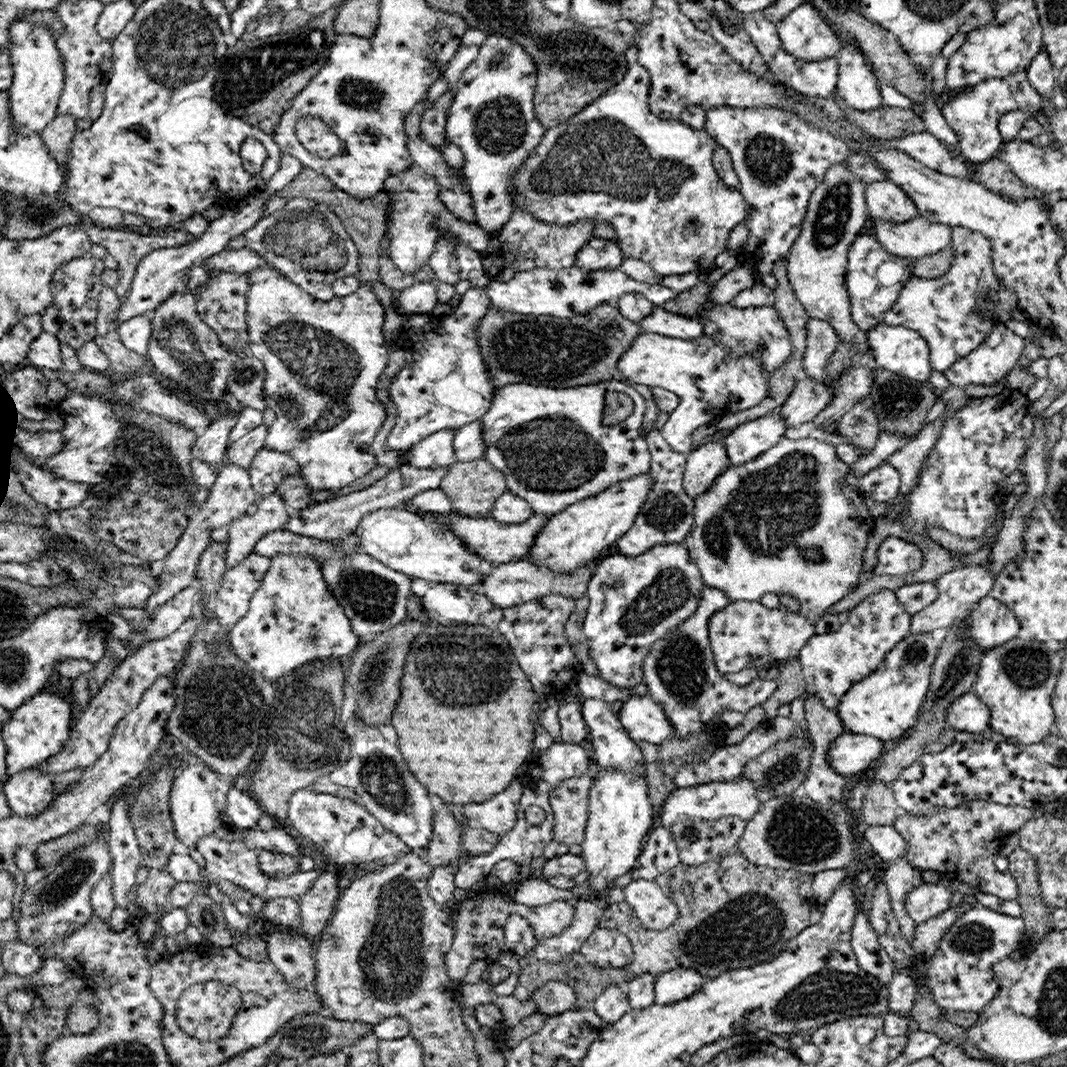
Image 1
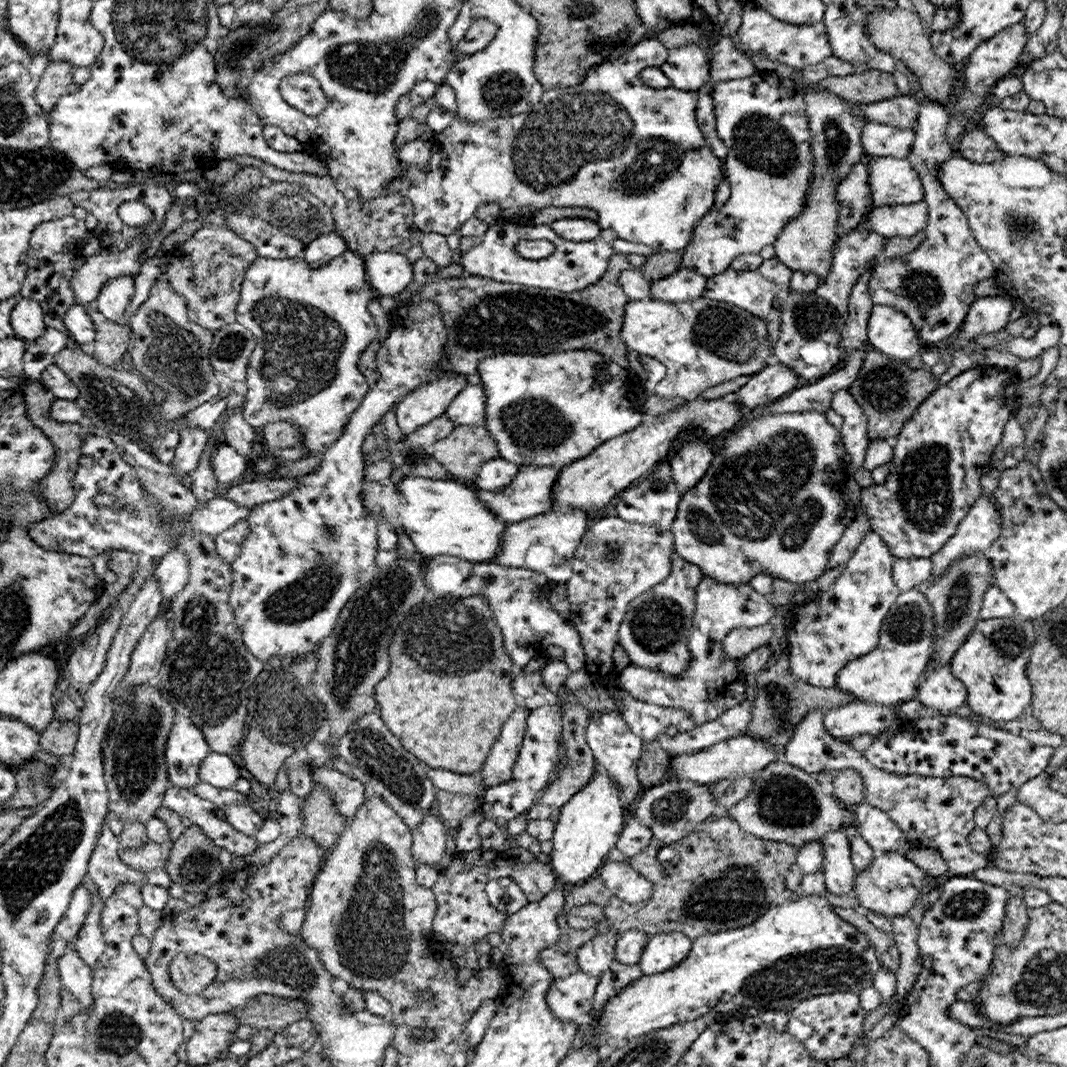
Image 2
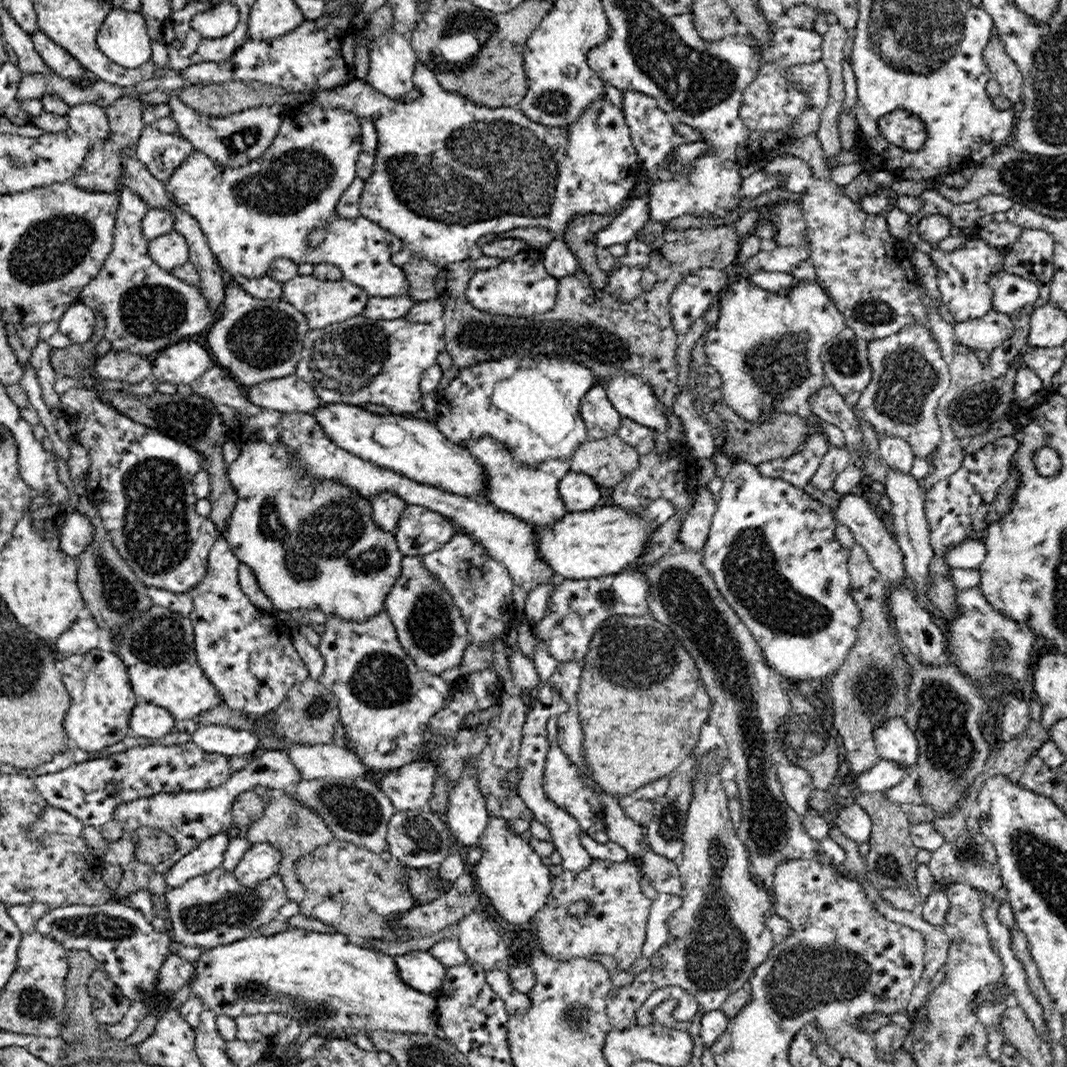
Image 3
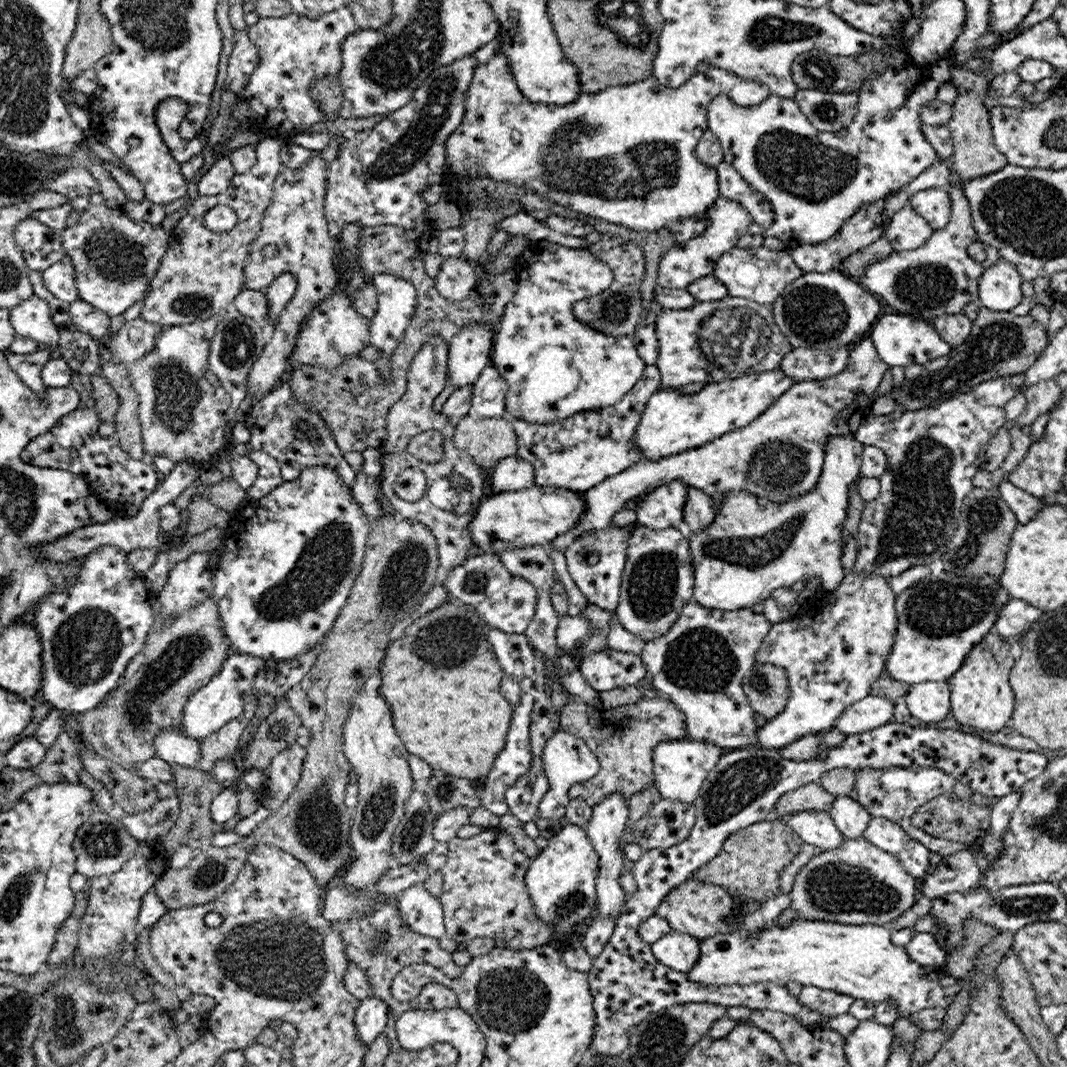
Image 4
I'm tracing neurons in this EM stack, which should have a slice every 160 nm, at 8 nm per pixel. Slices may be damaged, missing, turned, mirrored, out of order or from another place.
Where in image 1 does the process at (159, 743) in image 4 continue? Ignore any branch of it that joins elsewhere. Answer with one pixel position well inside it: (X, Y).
(243, 811)

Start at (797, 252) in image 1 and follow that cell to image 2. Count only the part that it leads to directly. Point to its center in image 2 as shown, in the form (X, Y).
(806, 245)

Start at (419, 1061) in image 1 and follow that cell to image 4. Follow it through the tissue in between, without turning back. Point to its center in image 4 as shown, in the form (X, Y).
(275, 957)

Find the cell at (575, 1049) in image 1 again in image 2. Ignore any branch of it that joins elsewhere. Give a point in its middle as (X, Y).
(572, 995)

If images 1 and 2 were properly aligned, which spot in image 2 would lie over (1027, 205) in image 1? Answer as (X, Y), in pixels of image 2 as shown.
(1011, 178)

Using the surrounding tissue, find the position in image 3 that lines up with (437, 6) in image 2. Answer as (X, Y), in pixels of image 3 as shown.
(637, 22)

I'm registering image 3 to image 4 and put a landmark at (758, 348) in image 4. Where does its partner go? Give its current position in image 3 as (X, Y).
(321, 369)

